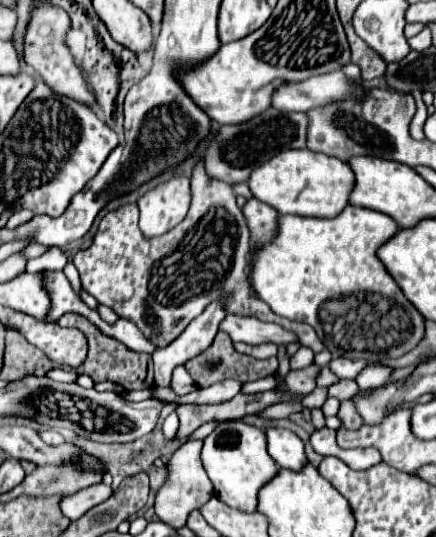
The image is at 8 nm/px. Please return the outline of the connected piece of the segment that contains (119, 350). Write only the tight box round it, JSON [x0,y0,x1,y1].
[58,313,153,389]

